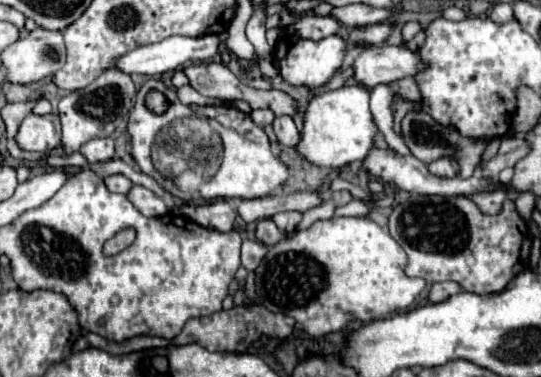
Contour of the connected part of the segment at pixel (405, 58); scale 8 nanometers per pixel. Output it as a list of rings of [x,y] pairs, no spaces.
[[[380,45],[366,47],[356,59],[354,79],[366,87],[376,87],[380,83],[394,83],[404,77],[414,77],[426,69],[428,65],[418,57],[418,53],[402,45]]]

